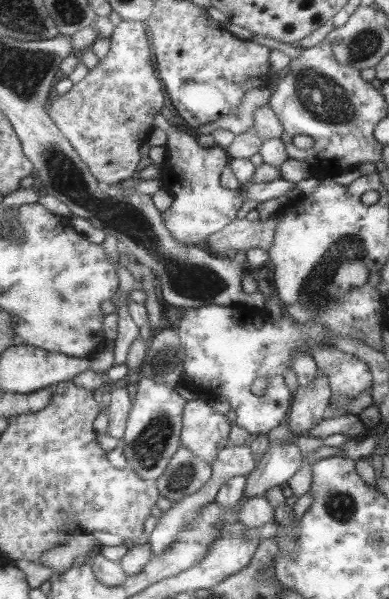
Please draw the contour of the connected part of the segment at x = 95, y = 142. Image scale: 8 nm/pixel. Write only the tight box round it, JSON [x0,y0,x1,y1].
[52,20,168,187]

